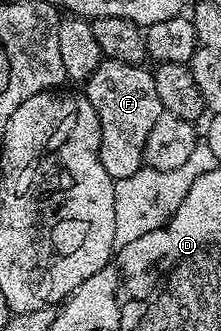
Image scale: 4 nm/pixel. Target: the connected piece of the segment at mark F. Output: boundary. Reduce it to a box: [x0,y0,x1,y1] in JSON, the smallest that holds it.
[85,59,164,179]

